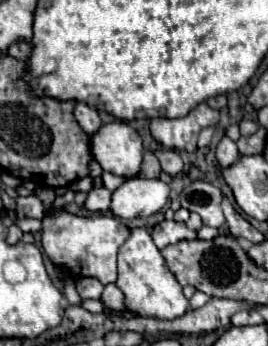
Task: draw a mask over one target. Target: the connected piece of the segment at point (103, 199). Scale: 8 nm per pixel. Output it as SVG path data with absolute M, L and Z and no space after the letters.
M100 187L100 189L92 189L88 193L88 199L84 203L84 207L88 211L94 211L94 213L106 213L110 209L110 199L112 199L112 191L106 189L106 187Z

